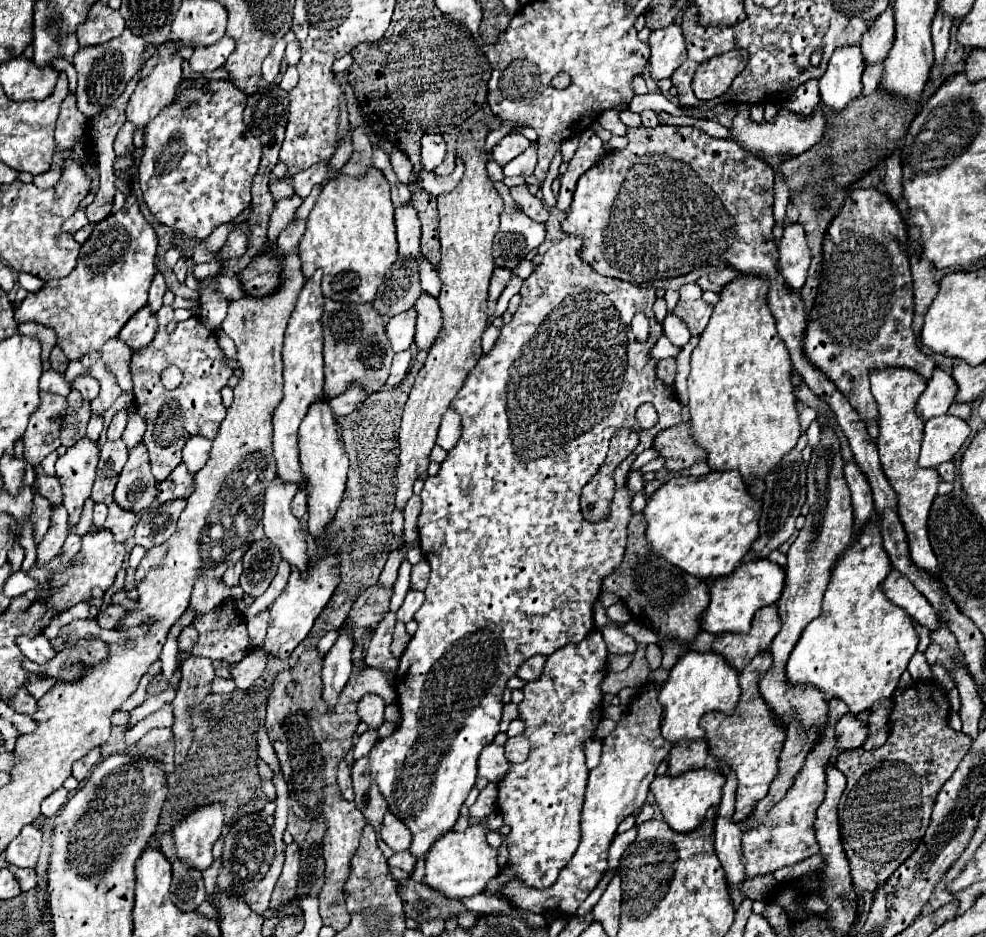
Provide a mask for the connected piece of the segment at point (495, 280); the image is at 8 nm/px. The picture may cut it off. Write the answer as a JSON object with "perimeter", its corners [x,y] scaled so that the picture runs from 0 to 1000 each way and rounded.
{"perimeter":[[[503,286],[501,288],[499,299],[497,299],[497,320],[503,320],[509,314],[517,295],[519,295],[519,288],[515,288],[515,286]]]}

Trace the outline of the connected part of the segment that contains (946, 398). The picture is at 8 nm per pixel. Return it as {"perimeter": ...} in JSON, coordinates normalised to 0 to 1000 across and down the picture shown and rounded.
{"perimeter":[[[955,393],[947,395],[947,401],[941,406],[939,416],[929,429],[929,442],[939,450],[947,444],[955,444],[961,440],[961,433],[968,429],[970,412],[968,403]]]}

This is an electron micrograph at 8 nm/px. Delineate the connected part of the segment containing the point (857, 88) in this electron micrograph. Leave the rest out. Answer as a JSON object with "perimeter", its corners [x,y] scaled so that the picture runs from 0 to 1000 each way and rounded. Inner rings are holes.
{"perimeter":[[[856,49],[846,53],[838,77],[832,83],[832,107],[842,117],[856,117],[874,98],[872,81],[878,70],[874,70],[874,58],[870,49]]]}

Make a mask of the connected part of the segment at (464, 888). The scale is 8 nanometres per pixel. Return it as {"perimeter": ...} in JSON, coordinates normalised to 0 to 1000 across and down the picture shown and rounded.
{"perimeter":[[[475,882],[471,888],[450,890],[432,911],[432,935],[430,943],[456,961],[471,961],[489,954],[493,943],[505,935],[503,905],[493,899],[491,882]]]}

